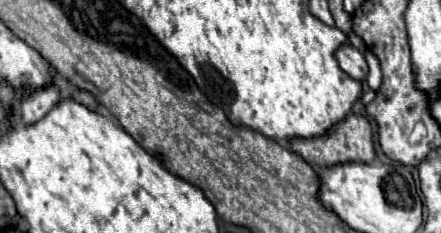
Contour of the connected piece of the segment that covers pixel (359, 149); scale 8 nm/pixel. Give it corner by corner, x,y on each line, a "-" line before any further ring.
347,115
343,121
335,123
329,131
325,131
319,137
311,139
291,139
287,145
303,157
305,163
311,167
325,167
325,165
335,165
335,163
347,163
347,161
373,161
375,159
375,149
373,149
373,135
371,135
371,125
365,117
361,115

